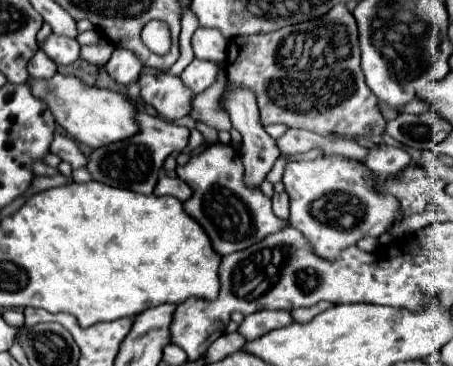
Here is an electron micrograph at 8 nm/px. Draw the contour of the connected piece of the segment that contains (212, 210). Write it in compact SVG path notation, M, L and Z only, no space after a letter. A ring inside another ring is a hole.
M211 145L205 153L201 153L201 157L191 157L189 163L177 167L177 175L193 189L193 197L183 203L185 211L205 229L215 253L221 257L247 249L287 225L271 211L269 197L265 197L259 189L245 189L239 153L229 145Z

